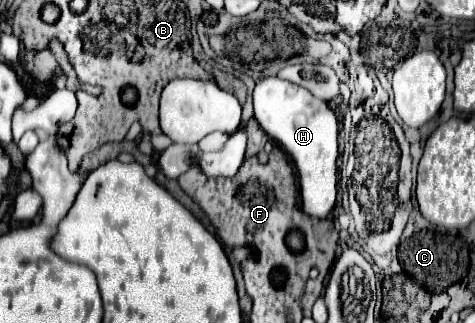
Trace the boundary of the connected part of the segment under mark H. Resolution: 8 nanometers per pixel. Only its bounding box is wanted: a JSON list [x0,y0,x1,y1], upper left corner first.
[254,77,338,219]

